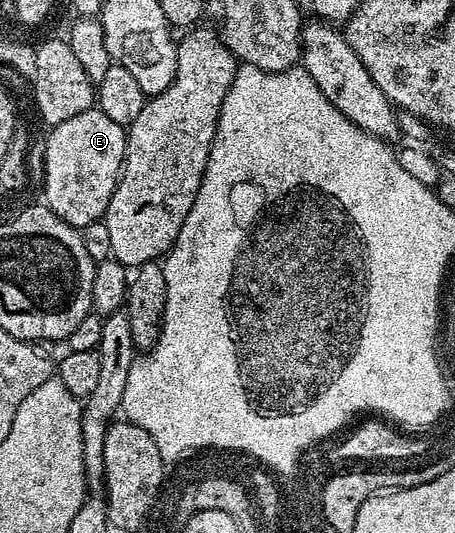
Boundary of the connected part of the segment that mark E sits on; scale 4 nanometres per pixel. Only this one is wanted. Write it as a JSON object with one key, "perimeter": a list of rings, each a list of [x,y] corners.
{"perimeter":[[[90,107],[87,111],[71,115],[71,119],[52,126],[48,132],[49,138],[45,141],[44,204],[56,217],[61,217],[74,227],[84,227],[92,221],[102,220],[125,163],[126,126],[115,123],[115,119],[107,119],[101,108]]]}

